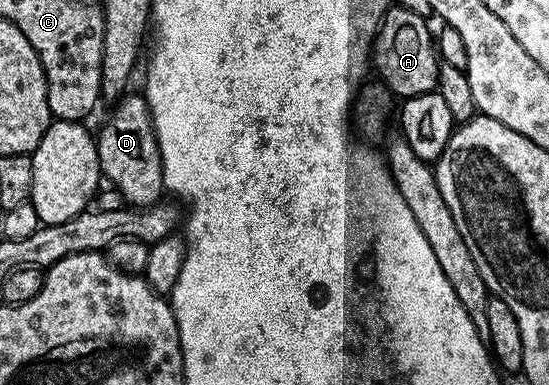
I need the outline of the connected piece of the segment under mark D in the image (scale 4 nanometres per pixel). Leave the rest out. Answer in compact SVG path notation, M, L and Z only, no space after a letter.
M124 93L114 103L112 118L97 130L99 169L114 189L119 190L128 206L151 206L164 197L163 161L157 144L155 126L151 122L151 109L142 93Z

